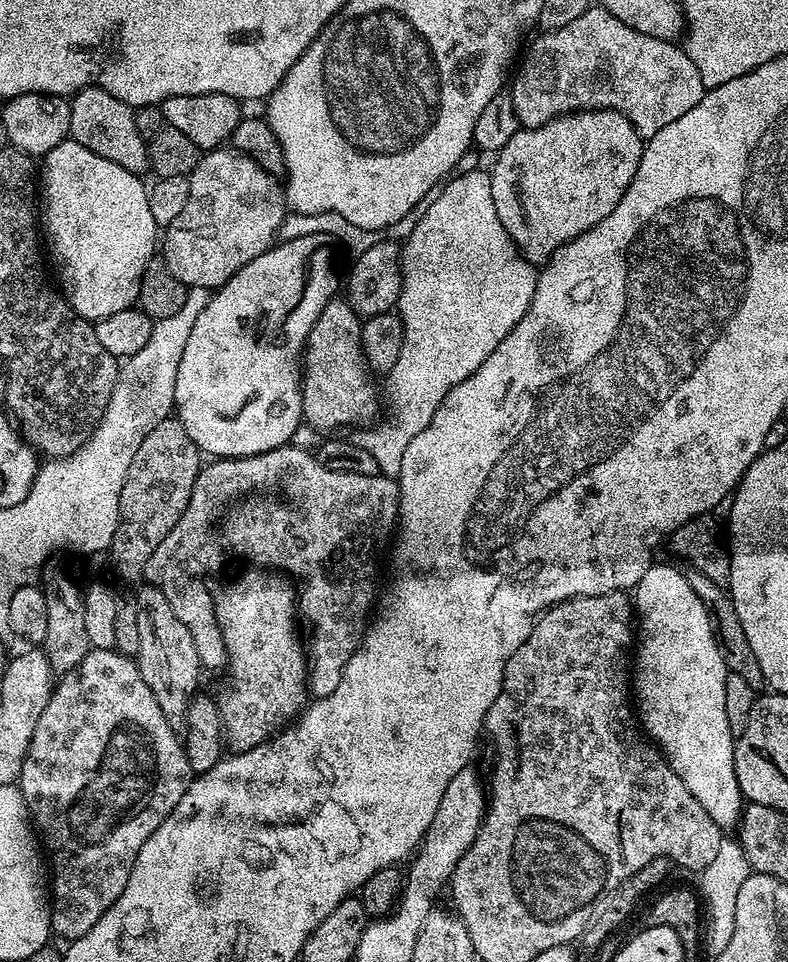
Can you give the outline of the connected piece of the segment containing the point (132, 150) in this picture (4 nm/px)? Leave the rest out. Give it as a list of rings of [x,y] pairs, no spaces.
[[[93,86],[71,97],[70,136],[86,146],[86,150],[110,158],[110,162],[118,162],[118,166],[124,166],[126,170],[137,174],[149,171],[148,146],[142,134],[138,134],[138,126],[134,126],[133,105],[114,98],[114,94],[106,90]]]

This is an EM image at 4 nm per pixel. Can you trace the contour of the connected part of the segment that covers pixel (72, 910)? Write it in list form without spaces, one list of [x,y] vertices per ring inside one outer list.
[[[92,648],[86,654],[86,658],[78,662],[78,666],[63,673],[55,681],[50,702],[46,702],[46,710],[42,710],[38,726],[34,726],[34,738],[22,762],[18,787],[24,796],[28,815],[46,853],[46,864],[50,869],[52,930],[57,937],[65,936],[65,941],[68,942],[77,940],[79,936],[86,934],[86,930],[90,930],[90,926],[94,926],[94,922],[98,922],[98,918],[102,918],[102,914],[106,914],[106,910],[110,910],[110,906],[114,906],[114,902],[118,902],[122,890],[126,890],[126,882],[130,878],[134,858],[138,858],[138,850],[142,850],[142,842],[146,842],[146,838],[150,838],[150,834],[154,834],[154,830],[162,826],[162,822],[172,813],[174,806],[178,806],[182,794],[186,794],[192,775],[193,770],[188,765],[184,745],[177,729],[172,728],[170,722],[166,722],[166,714],[162,714],[162,706],[158,706],[158,698],[154,698],[150,686],[146,686],[133,657],[124,656],[113,649]]]

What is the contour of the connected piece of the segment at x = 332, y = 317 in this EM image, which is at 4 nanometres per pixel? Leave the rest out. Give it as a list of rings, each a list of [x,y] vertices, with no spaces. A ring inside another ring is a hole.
[[[333,298],[328,305],[318,314],[314,326],[310,330],[308,340],[304,344],[302,353],[302,417],[303,423],[309,424],[324,434],[332,434],[335,428],[344,428],[347,424],[352,426],[368,426],[377,419],[376,411],[382,408],[382,396],[378,391],[378,384],[370,371],[368,361],[364,359],[364,349],[360,346],[360,330],[362,327],[361,317],[349,306],[347,299]]]

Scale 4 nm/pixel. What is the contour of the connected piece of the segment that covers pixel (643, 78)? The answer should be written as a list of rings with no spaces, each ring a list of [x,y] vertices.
[[[593,6],[588,8],[574,22],[562,26],[553,32],[544,32],[523,53],[518,67],[510,80],[510,91],[517,121],[525,128],[537,128],[550,122],[554,116],[562,116],[569,112],[582,112],[594,108],[609,108],[621,112],[626,119],[647,138],[658,134],[662,126],[674,122],[674,118],[682,118],[686,110],[694,110],[705,94],[704,83],[698,74],[698,66],[690,62],[683,47],[671,40],[650,38],[646,34],[638,34],[638,30],[630,30],[626,22],[618,22],[614,14],[605,8]]]

